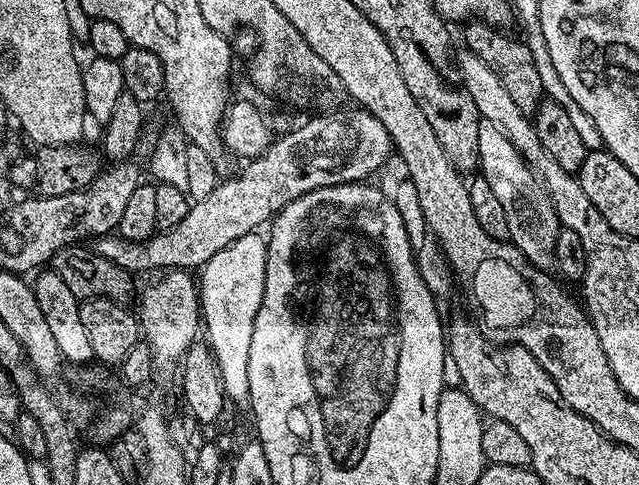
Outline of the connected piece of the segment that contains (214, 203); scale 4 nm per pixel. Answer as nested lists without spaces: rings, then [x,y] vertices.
[[[346,106],[341,110],[333,112],[323,112],[311,115],[303,119],[299,128],[294,128],[291,132],[286,132],[282,137],[275,139],[254,160],[245,165],[239,176],[234,176],[231,180],[223,179],[208,194],[208,198],[196,200],[191,203],[188,214],[176,222],[176,226],[163,228],[150,236],[147,240],[126,240],[117,234],[97,237],[93,241],[93,251],[99,256],[108,258],[108,262],[116,262],[125,272],[137,274],[137,272],[154,272],[157,268],[161,270],[201,270],[210,259],[232,246],[237,239],[244,235],[257,233],[263,226],[269,225],[274,217],[278,215],[280,209],[296,202],[304,194],[312,190],[320,190],[328,186],[340,186],[341,184],[357,184],[371,179],[373,172],[378,172],[386,164],[386,159],[394,152],[394,143],[390,140],[388,130],[384,130],[384,125],[377,120],[371,112],[365,108],[357,106]]]

